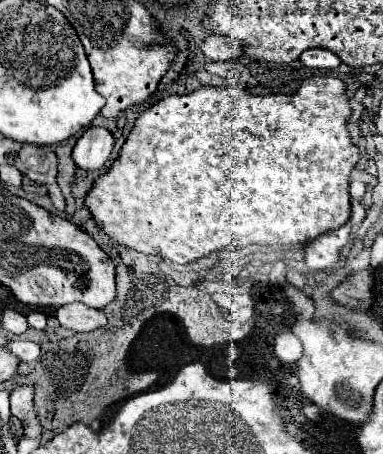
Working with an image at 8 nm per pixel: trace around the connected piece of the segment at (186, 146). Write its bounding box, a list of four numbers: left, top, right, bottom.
[86,77,360,265]

